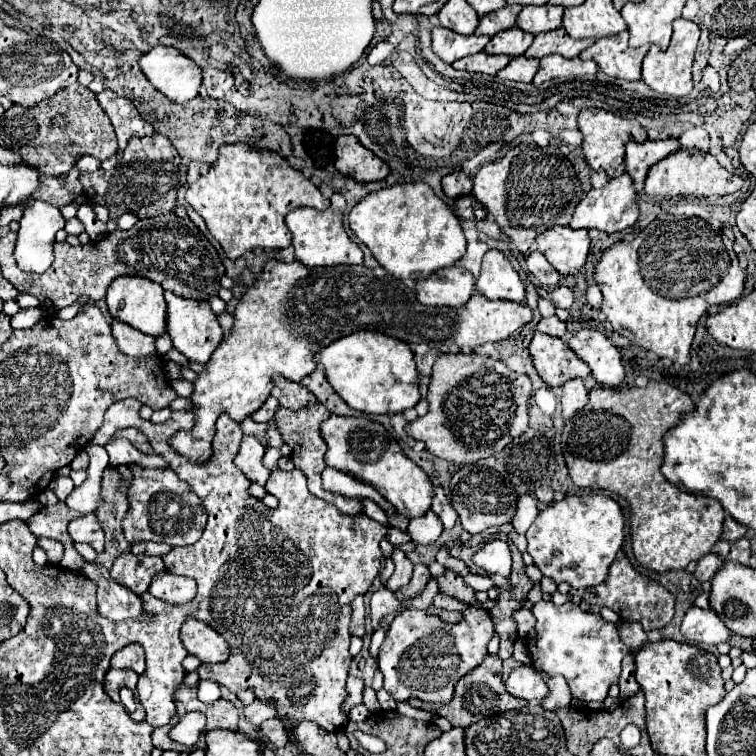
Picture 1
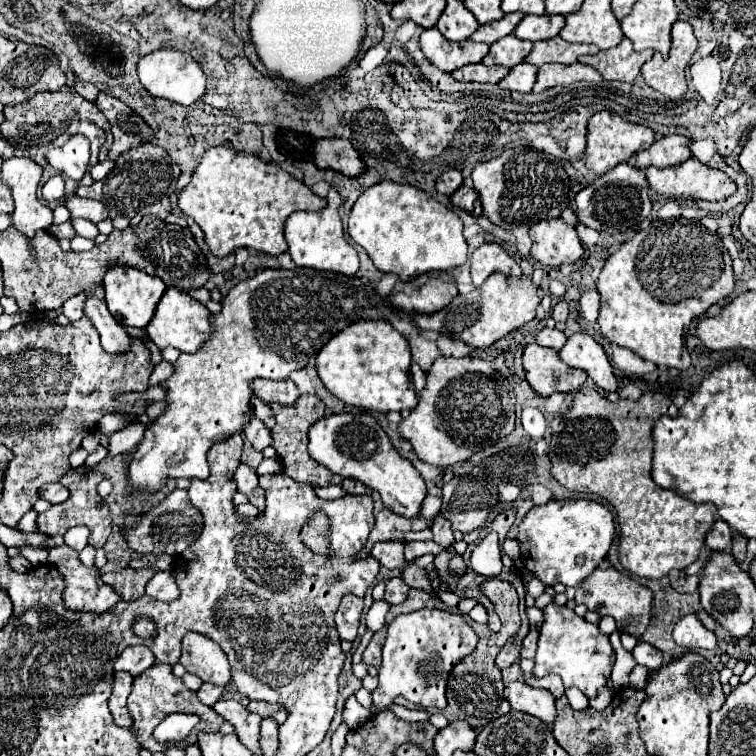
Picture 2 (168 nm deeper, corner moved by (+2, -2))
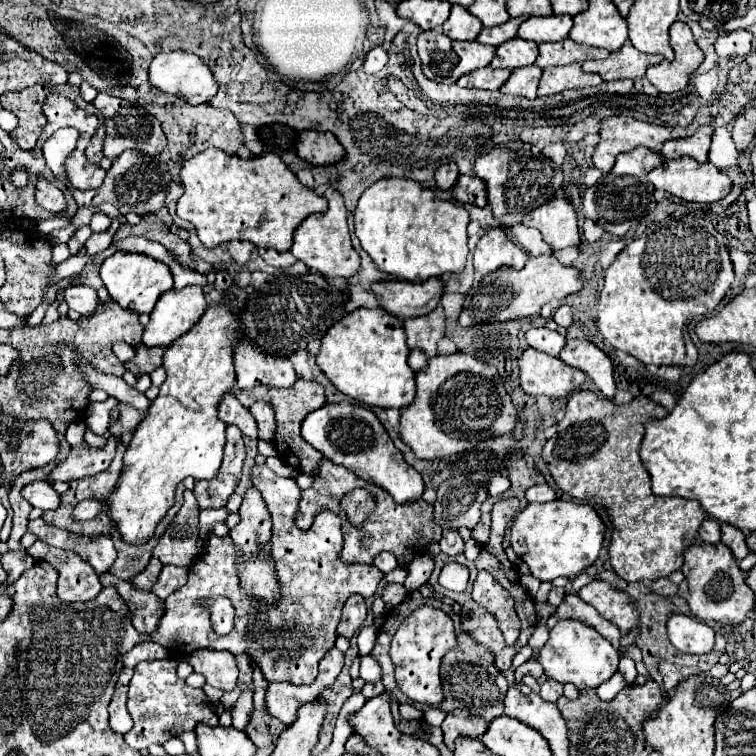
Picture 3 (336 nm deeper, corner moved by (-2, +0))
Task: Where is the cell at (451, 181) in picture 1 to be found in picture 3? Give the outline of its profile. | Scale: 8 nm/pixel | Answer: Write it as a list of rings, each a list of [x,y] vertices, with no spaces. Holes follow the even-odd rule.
[[[456,163],[442,165],[442,167],[438,167],[438,171],[436,171],[436,183],[438,183],[440,189],[450,189],[450,187],[456,183],[458,175],[460,175],[460,173],[458,173]]]

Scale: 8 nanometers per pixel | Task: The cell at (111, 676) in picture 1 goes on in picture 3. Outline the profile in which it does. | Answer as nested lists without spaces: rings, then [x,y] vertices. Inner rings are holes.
[[[124,669],[118,677],[118,683],[116,683],[116,691],[112,695],[112,701],[108,705],[110,709],[110,727],[116,731],[116,733],[128,733],[132,729],[132,717],[126,709],[126,695],[128,695],[128,683],[132,679],[132,669]]]

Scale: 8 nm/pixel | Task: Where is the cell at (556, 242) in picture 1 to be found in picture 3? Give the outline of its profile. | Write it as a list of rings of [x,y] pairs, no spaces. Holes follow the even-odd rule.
[[[552,197],[552,201],[546,201],[544,205],[540,205],[540,209],[526,213],[522,223],[526,227],[538,229],[552,249],[580,245],[576,211],[566,197]]]

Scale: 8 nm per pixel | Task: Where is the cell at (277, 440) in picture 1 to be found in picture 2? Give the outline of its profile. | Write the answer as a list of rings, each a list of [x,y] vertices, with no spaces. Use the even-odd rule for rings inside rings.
[[[252,417],[252,421],[244,427],[244,433],[246,433],[246,439],[254,445],[256,451],[262,451],[266,449],[268,445],[272,445],[272,435],[270,435],[270,429],[258,421],[256,417]]]

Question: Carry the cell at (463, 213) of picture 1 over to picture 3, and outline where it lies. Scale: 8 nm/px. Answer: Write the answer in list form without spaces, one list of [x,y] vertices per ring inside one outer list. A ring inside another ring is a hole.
[[[460,175],[456,185],[452,187],[452,197],[460,203],[472,203],[478,207],[486,205],[486,185],[480,177]]]

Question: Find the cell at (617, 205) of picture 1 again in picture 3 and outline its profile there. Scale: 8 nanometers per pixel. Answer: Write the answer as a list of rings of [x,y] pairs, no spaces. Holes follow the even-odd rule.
[[[644,147],[620,153],[612,171],[602,177],[606,183],[596,183],[594,187],[588,187],[588,191],[584,193],[584,215],[602,225],[604,231],[616,237],[624,237],[628,229],[634,229],[640,223],[640,219],[644,219],[650,211],[656,209],[654,187],[646,179],[646,175],[656,165],[660,165],[660,161],[664,161],[660,153]]]

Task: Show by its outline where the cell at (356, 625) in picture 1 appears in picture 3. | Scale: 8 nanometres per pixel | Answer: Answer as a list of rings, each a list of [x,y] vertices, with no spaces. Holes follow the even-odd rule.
[[[352,595],[346,601],[344,609],[342,609],[342,619],[340,619],[340,625],[338,625],[336,633],[350,639],[356,633],[356,629],[364,623],[364,619],[366,619],[366,603],[364,603],[364,597]]]

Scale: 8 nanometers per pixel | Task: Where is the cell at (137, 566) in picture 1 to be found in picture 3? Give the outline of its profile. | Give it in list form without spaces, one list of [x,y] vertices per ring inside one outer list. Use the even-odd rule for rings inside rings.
[[[104,573],[100,577],[102,585],[114,585],[120,593],[120,597],[126,601],[130,615],[132,615],[132,625],[136,625],[136,631],[140,633],[152,633],[158,627],[160,617],[164,615],[164,601],[160,601],[154,593],[150,591],[140,591],[128,581],[116,579],[110,573]]]

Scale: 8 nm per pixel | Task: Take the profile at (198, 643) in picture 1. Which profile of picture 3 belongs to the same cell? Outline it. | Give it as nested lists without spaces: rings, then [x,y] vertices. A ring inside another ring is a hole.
[[[200,649],[190,653],[186,659],[194,667],[194,673],[202,673],[206,677],[208,685],[222,691],[232,691],[236,687],[238,667],[232,653]]]

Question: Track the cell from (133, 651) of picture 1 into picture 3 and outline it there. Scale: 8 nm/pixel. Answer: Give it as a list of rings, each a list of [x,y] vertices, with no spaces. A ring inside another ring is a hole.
[[[144,641],[144,643],[138,643],[134,649],[130,649],[122,657],[122,661],[126,667],[136,667],[142,661],[154,661],[154,659],[166,659],[166,657],[168,657],[168,649],[164,649],[154,641]]]

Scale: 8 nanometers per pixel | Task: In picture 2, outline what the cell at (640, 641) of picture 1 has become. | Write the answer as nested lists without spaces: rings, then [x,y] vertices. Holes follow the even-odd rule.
[[[640,641],[640,643],[634,647],[632,655],[634,655],[636,663],[640,663],[640,665],[648,667],[650,671],[656,671],[656,669],[664,663],[662,653],[660,653],[660,651],[656,651],[656,647],[652,647],[650,643],[644,643],[644,641]]]

